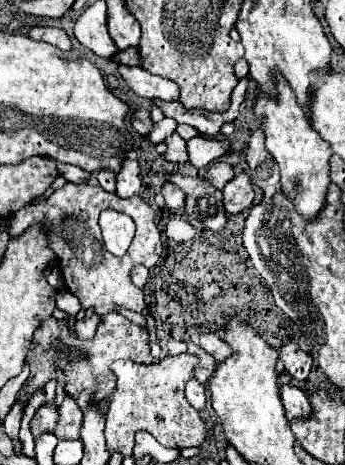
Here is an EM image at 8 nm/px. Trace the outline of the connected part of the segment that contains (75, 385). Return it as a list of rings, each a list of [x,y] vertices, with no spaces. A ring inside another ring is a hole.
[[[107,313],[99,321],[99,329],[97,329],[95,337],[91,341],[81,341],[81,339],[77,339],[75,331],[73,333],[69,331],[67,321],[57,321],[55,317],[45,319],[41,323],[41,327],[37,327],[33,333],[31,351],[25,359],[31,373],[29,373],[27,381],[23,383],[23,387],[19,389],[17,401],[23,401],[23,395],[25,395],[25,401],[23,401],[23,409],[25,409],[25,405],[33,397],[33,393],[43,391],[51,379],[57,379],[55,371],[61,369],[65,373],[65,393],[77,401],[81,411],[85,411],[91,397],[101,401],[105,397],[111,397],[111,393],[115,391],[117,379],[111,371],[111,363],[117,359],[131,359],[135,363],[143,363],[143,365],[153,363],[145,327],[131,323],[129,319],[125,319],[119,313]]]

